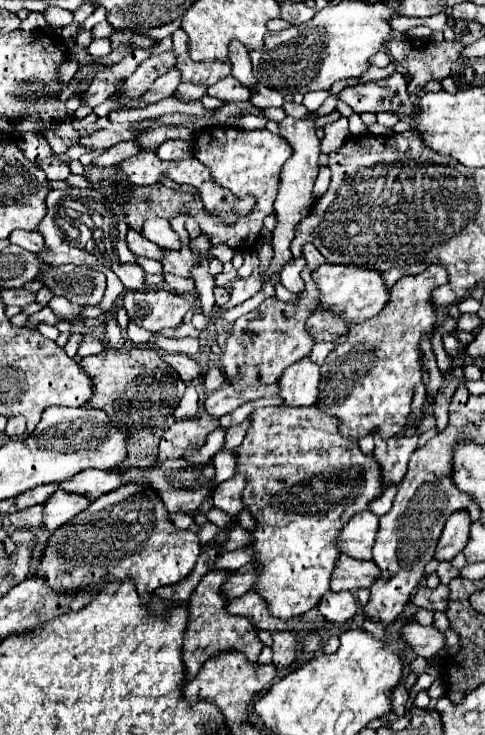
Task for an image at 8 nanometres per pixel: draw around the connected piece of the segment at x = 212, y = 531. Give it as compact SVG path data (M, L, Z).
M207 522L206 524L202 525L200 531L198 532L202 547L204 547L204 545L208 545L210 541L216 541L216 535L218 530L219 528L211 522Z

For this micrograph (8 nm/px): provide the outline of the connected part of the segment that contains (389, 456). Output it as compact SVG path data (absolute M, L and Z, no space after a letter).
M374 433L374 439L376 439L374 455L380 463L382 477L386 477L384 479L386 485L400 483L404 479L408 459L418 447L419 436L406 437L406 435L398 435L398 437L390 437L390 441L382 441L382 437L378 437L378 433Z

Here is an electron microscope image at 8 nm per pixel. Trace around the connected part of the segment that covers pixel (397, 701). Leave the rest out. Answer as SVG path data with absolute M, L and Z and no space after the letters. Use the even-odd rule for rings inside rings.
M400 683L400 685L396 685L396 687L394 687L394 691L392 691L392 705L394 705L394 713L396 713L396 711L400 711L400 707L404 709L406 701L408 701L408 691L406 691L406 687Z

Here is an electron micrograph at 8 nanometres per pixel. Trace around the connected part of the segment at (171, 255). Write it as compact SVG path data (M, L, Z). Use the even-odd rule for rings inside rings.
M188 247L180 249L180 251L166 251L162 265L164 271L180 275L180 277L190 277L194 265L200 261L200 257L196 257Z

